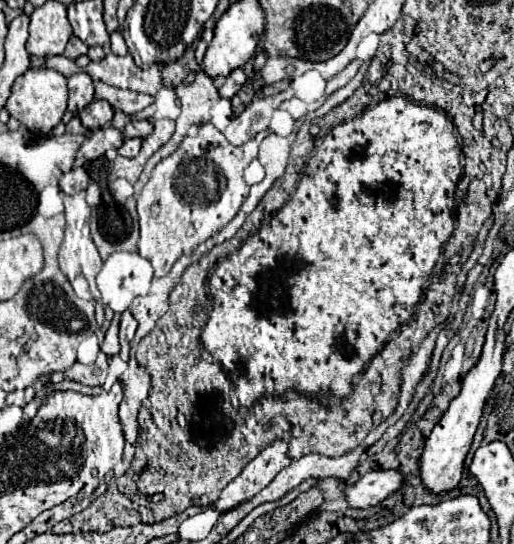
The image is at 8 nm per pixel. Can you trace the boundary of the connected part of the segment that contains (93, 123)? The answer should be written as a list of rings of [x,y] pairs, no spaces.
[[[92,101],[90,105],[86,105],[80,113],[78,113],[78,117],[82,119],[82,125],[86,127],[86,129],[92,129],[92,131],[96,131],[96,129],[100,129],[100,127],[104,127],[104,125],[108,125],[110,121],[112,121],[112,117],[114,117],[114,109],[112,109],[112,105],[108,103],[108,101]]]

